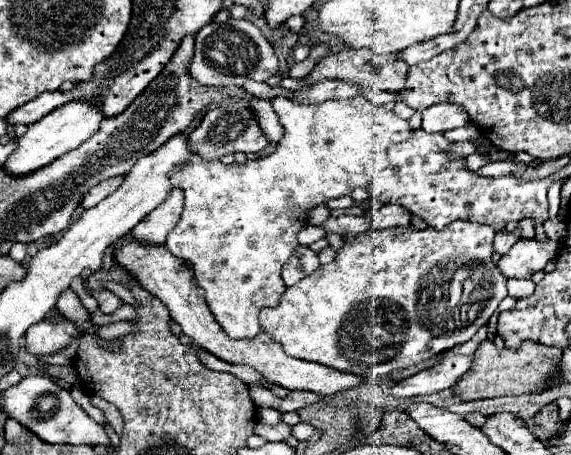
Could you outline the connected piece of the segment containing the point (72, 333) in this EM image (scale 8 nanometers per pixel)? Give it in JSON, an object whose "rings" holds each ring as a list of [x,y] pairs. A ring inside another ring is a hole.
{"rings":[[[66,318],[58,324],[40,320],[38,324],[30,326],[26,332],[26,350],[30,354],[56,354],[64,348],[68,348],[76,340],[76,326],[68,322]]]}

